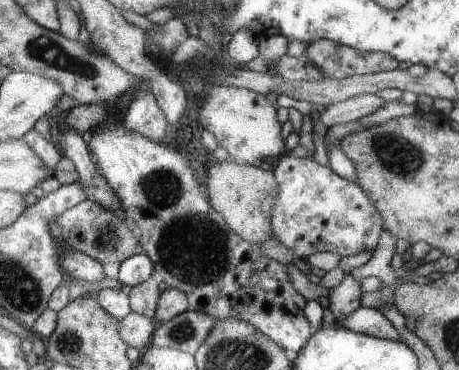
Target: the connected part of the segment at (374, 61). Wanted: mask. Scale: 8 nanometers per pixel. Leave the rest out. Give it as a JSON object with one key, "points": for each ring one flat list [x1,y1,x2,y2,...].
{"points":[[321,39,308,44,307,56,319,65,328,78,344,79,372,75,399,68,399,61,383,51,361,52,338,42]]}

